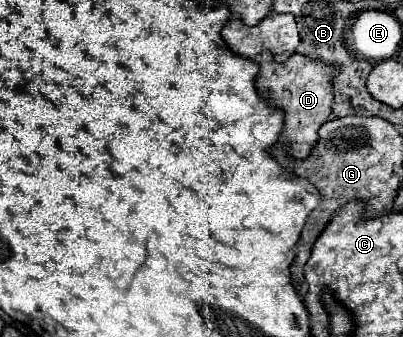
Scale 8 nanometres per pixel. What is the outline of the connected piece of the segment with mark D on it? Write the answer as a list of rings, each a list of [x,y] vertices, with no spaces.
[[[262,51],[256,55],[260,63],[258,89],[262,95],[270,99],[274,107],[280,107],[286,115],[286,127],[282,133],[282,141],[290,141],[290,155],[298,159],[306,159],[314,145],[318,143],[318,129],[328,121],[332,113],[334,101],[334,75],[336,65],[324,63],[320,59],[308,59],[308,55],[294,53],[286,63],[276,63],[270,51]]]

